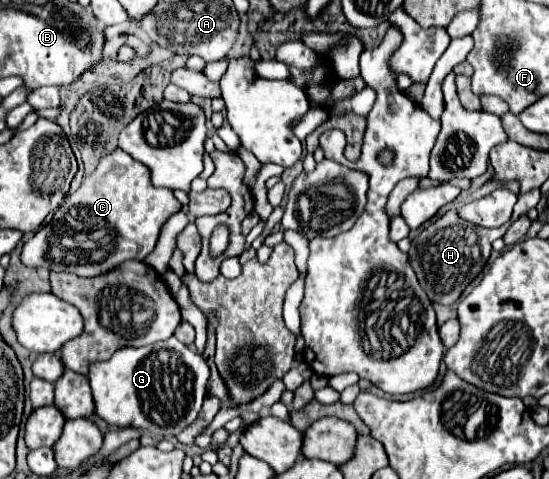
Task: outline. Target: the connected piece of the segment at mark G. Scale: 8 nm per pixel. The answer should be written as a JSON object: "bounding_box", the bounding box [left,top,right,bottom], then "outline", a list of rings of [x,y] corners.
{"bounding_box":[87,336,209,436],"outline":[[[171,336],[151,346],[121,348],[109,360],[91,364],[87,378],[99,418],[119,428],[133,426],[157,436],[173,436],[197,418],[207,394],[209,366],[201,354]]]}

